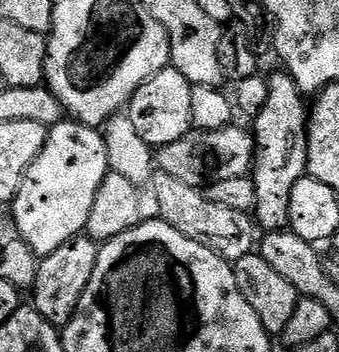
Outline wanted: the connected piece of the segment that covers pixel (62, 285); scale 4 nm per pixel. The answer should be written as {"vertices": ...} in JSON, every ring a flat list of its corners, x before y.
{"vertices":[[80,235,69,239,69,243,61,243,57,251,45,255,39,261,35,286,29,291,33,308,44,317,49,324,66,327,73,319,77,307,81,303,81,295,85,295,85,287,89,287,89,279,93,279,93,271,97,267,100,242,89,236]]}

